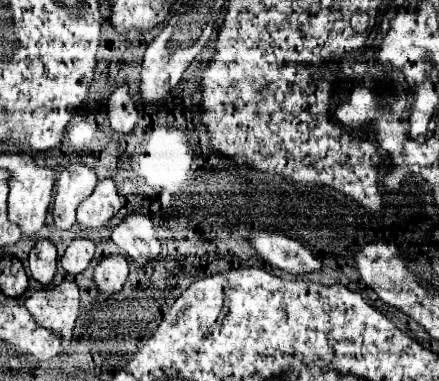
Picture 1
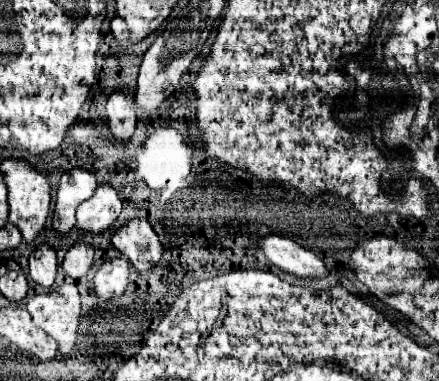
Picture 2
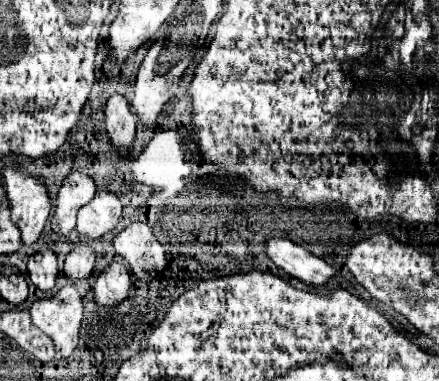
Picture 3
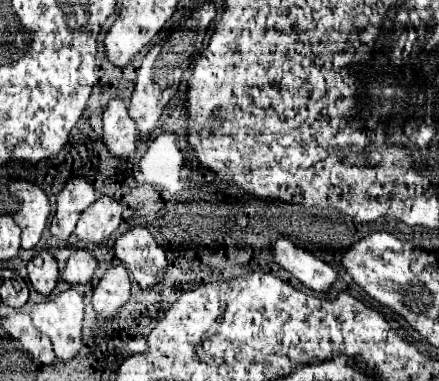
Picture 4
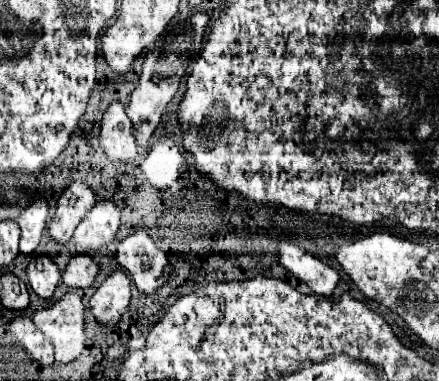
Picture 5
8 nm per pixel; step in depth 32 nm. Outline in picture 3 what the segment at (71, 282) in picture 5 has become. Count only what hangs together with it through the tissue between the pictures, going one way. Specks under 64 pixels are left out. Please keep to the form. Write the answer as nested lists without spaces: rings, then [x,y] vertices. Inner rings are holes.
[[[78,244],[70,254],[66,254],[66,260],[64,260],[64,274],[72,280],[80,280],[80,278],[86,278],[92,274],[92,268],[94,268],[94,252],[90,246],[86,244]]]

